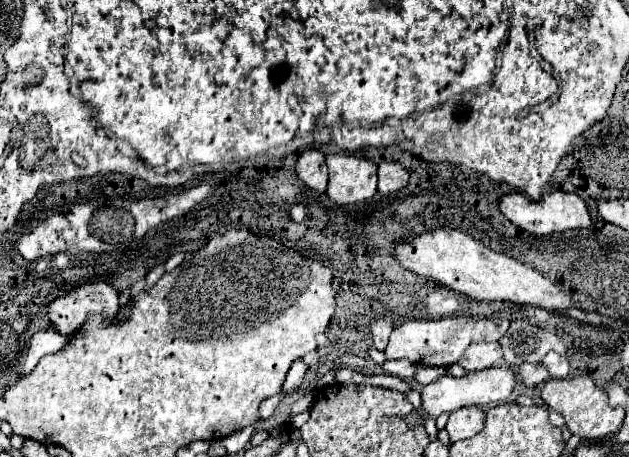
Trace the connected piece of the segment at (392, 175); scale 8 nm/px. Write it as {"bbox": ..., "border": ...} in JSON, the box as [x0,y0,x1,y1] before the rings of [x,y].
{"bbox":[378,162,408,194],"border":[[[380,162],[378,164],[378,192],[390,194],[394,190],[402,190],[408,184],[408,170],[400,162]]]}

